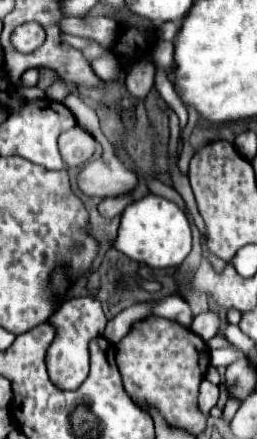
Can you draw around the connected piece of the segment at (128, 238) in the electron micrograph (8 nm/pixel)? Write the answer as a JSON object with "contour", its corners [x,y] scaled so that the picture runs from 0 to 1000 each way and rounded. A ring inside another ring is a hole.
{"contour":[[[564,444],[541,458],[518,458],[471,490],[463,535],[447,563],[533,599],[564,599],[595,613],[696,608],[743,572],[743,522],[712,476],[626,444]]]}

